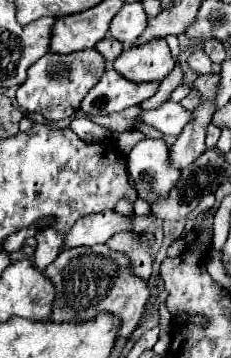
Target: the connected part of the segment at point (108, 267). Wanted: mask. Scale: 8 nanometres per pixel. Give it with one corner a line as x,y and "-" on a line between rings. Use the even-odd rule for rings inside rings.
105,245
75,247
73,251
63,251
43,273
55,287
53,321
81,323
95,319
97,313
111,313
121,319
119,337
127,339
135,331
149,297
149,285
127,271
123,253
109,251

